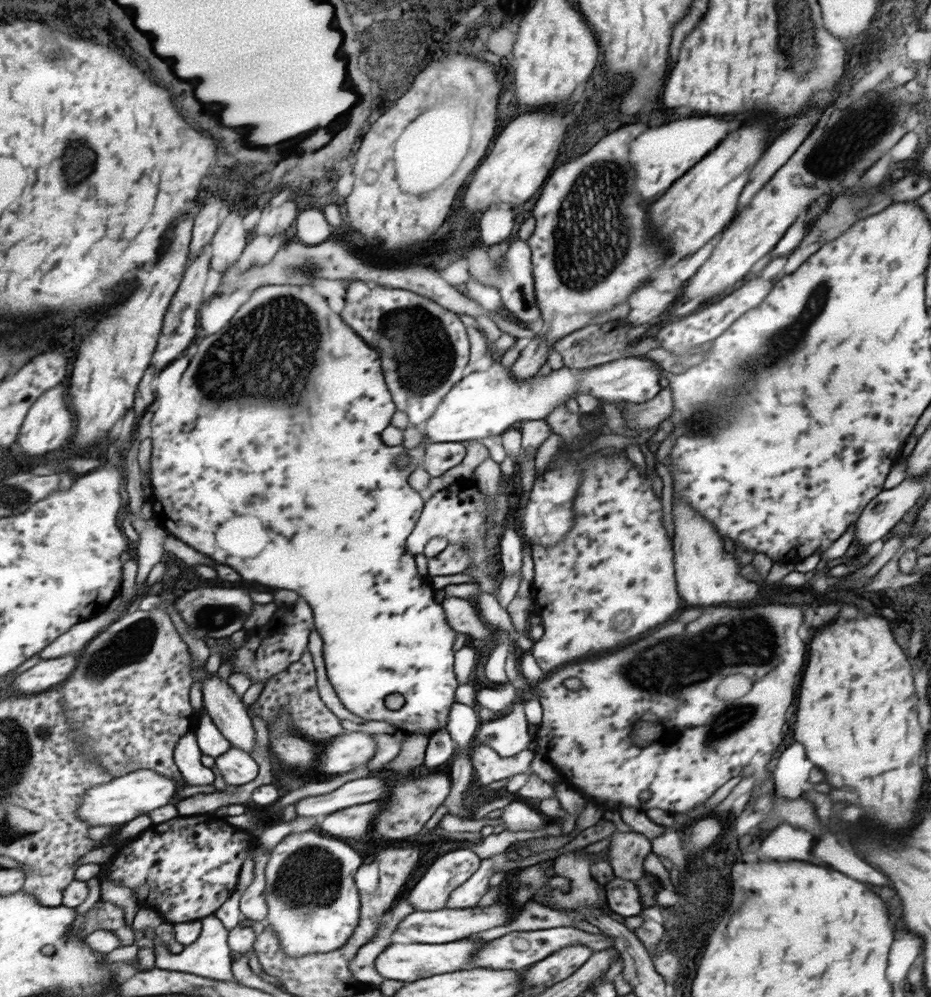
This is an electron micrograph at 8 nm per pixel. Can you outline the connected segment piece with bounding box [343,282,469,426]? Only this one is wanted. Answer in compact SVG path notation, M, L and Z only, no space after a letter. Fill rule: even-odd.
M353 282L349 286L343 318L373 350L389 356L381 360L385 384L397 410L407 415L409 425L427 422L449 389L461 380L461 370L467 362L469 344L455 313L413 291L369 290L363 282Z

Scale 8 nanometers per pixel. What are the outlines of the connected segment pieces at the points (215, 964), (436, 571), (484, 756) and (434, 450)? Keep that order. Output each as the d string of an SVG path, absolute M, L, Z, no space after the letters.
M215 915L205 917L201 922L203 925L201 936L193 944L183 947L179 953L171 952L164 944L155 946L155 964L157 966L154 965L154 967L197 974L205 978L237 981L232 971L232 964L236 954L228 943L230 930Z
M459 543L447 544L437 555L426 558L426 576L449 576L459 574L467 569L471 554Z
M473 743L471 746L471 767L476 771L477 779L482 785L490 785L493 781L519 774L529 773L529 761L534 754L529 750L521 750L509 757L501 757L489 747L481 743Z
M429 443L420 467L431 478L443 476L449 468L457 466L465 456L466 449L461 443Z

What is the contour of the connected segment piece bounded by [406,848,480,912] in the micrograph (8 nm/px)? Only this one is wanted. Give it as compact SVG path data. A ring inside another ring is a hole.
M455 849L435 859L407 894L415 911L439 910L449 893L468 880L479 866L480 858L470 849Z

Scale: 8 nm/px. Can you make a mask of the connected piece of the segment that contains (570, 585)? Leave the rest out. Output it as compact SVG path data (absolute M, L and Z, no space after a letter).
M617 451L617 454L611 454L611 456L605 456L605 454L588 454L587 456L595 456L595 458L589 458L585 462L585 468L583 468L583 474L581 474L581 490L577 490L577 508L575 508L577 522L573 524L573 534L569 532L568 536L555 546L539 546L539 544L533 544L533 542L529 543L534 572L534 583L530 596L531 601L537 605L536 614L543 628L542 636L533 642L530 650L535 658L535 663L544 674L555 672L556 669L569 663L588 660L593 654L601 654L605 650L621 648L621 644L625 644L625 642L637 638L639 634L663 624L665 620L669 620L669 616L679 606L679 596L675 592L675 582L673 582L673 561L675 558L671 558L671 548L669 548L665 530L661 526L661 504L649 488L649 480L645 475L637 474L638 470L633 462L628 460L621 451Z

